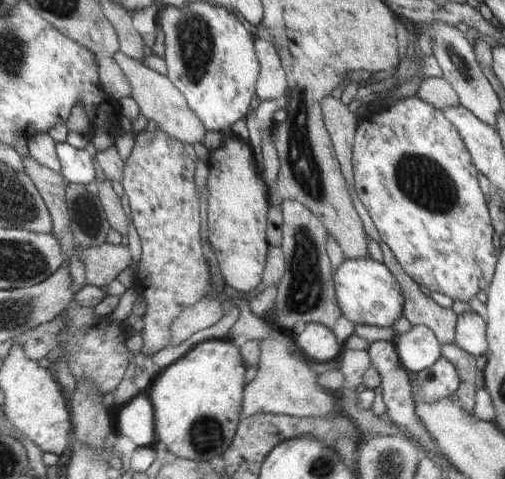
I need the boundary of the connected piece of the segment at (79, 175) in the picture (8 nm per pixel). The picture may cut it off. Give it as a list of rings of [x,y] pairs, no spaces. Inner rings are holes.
[[[57,142],[57,153],[62,163],[62,176],[70,183],[90,184],[96,180],[96,168],[88,150],[74,148],[68,142]]]

